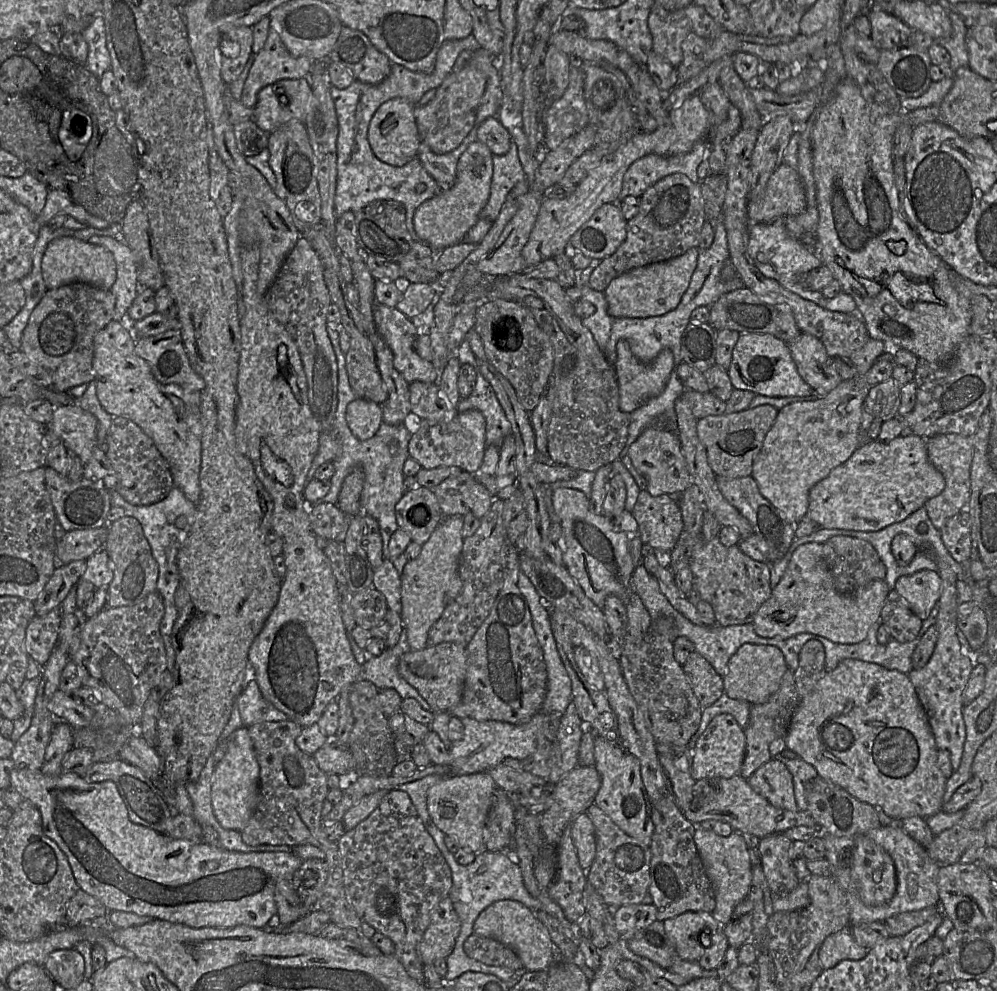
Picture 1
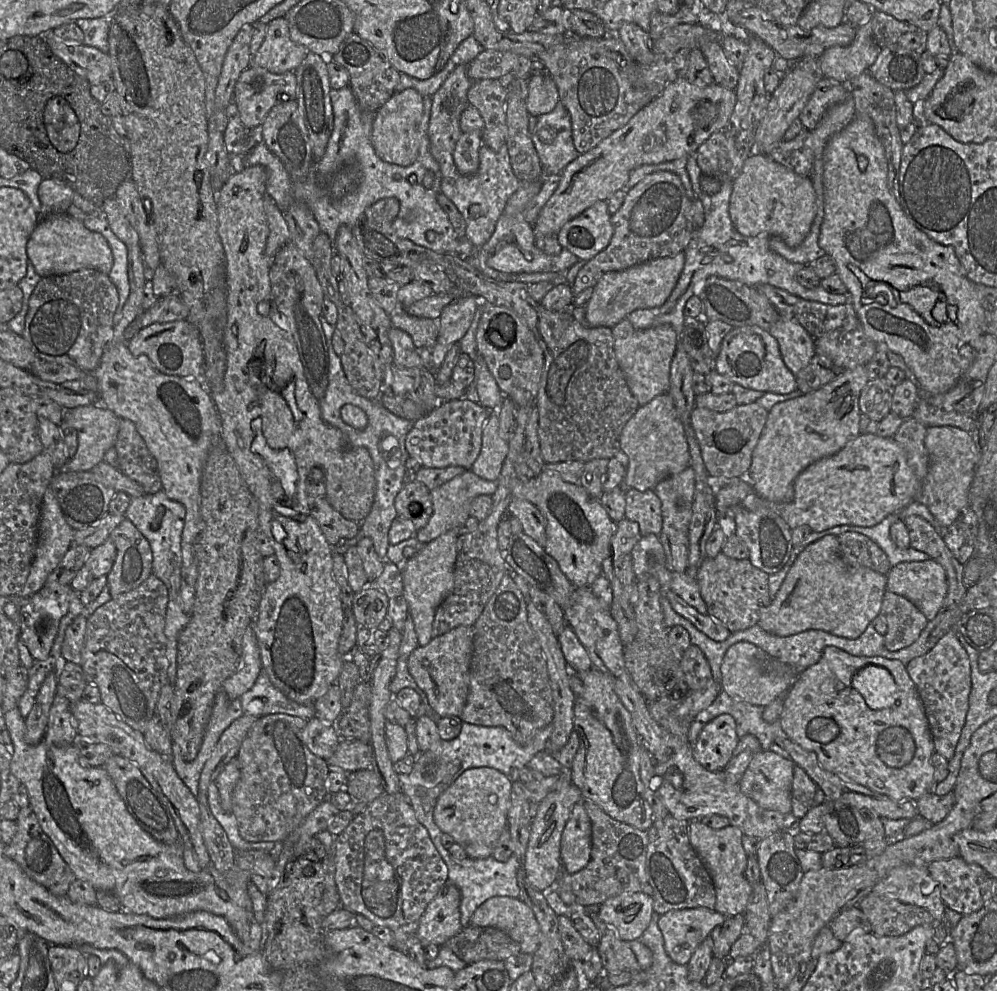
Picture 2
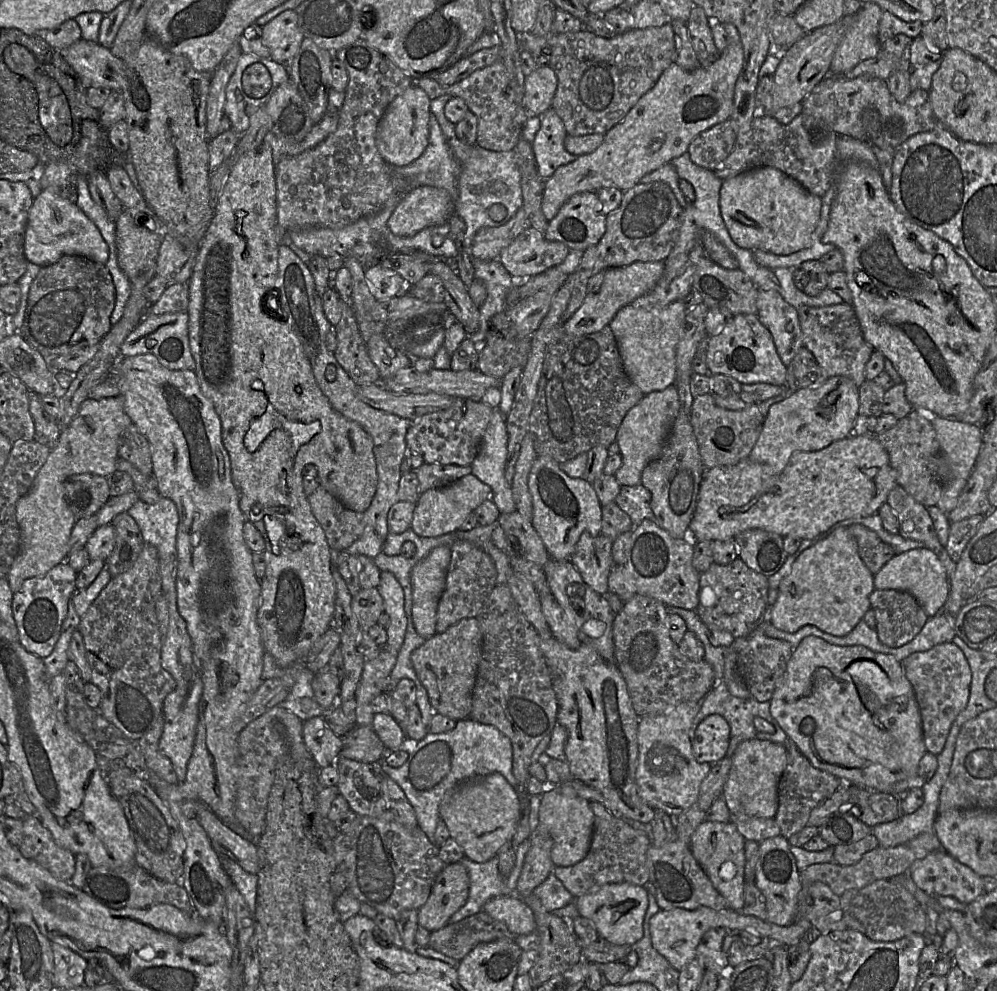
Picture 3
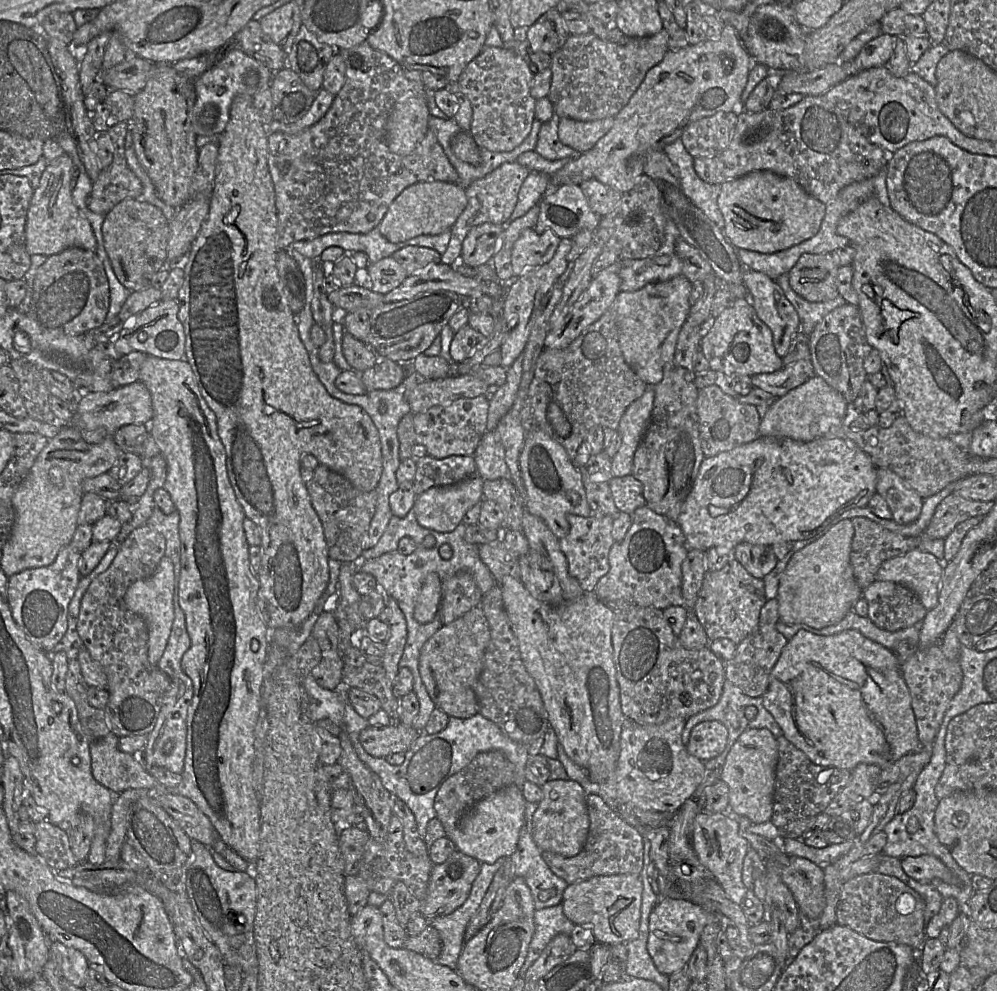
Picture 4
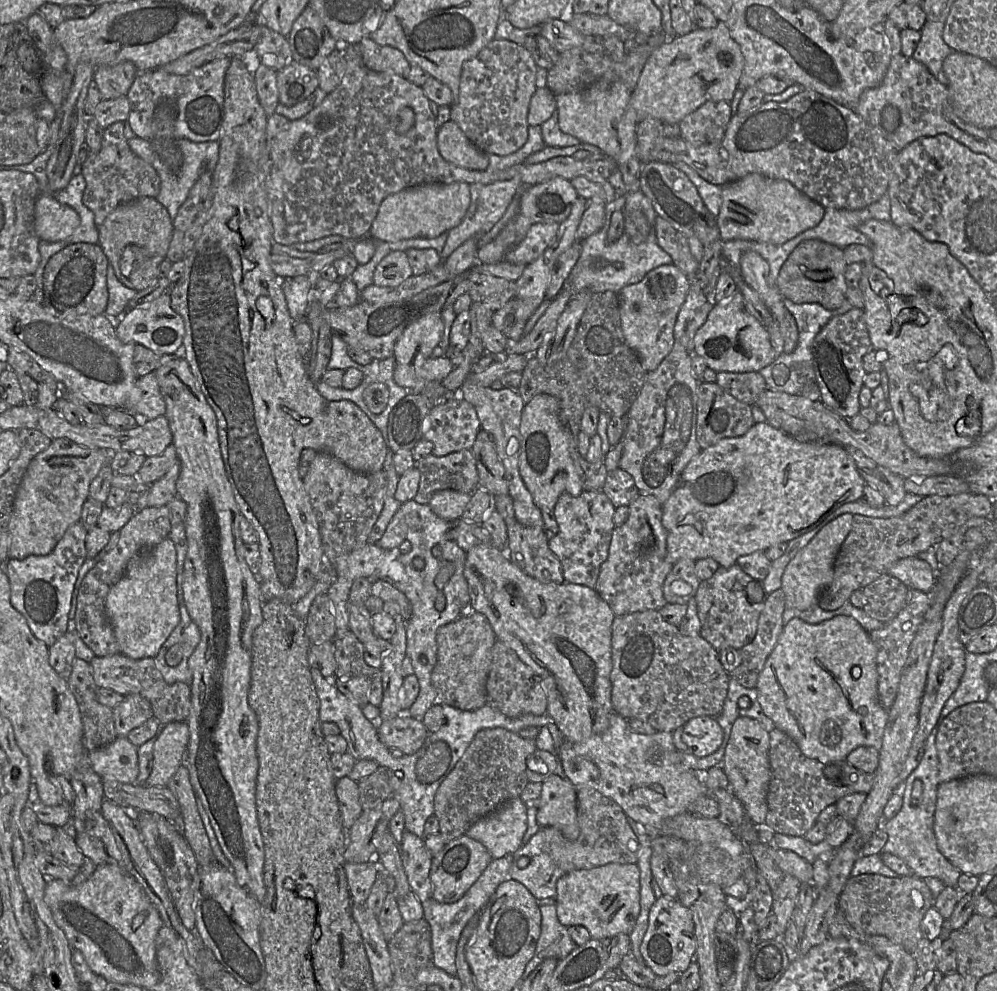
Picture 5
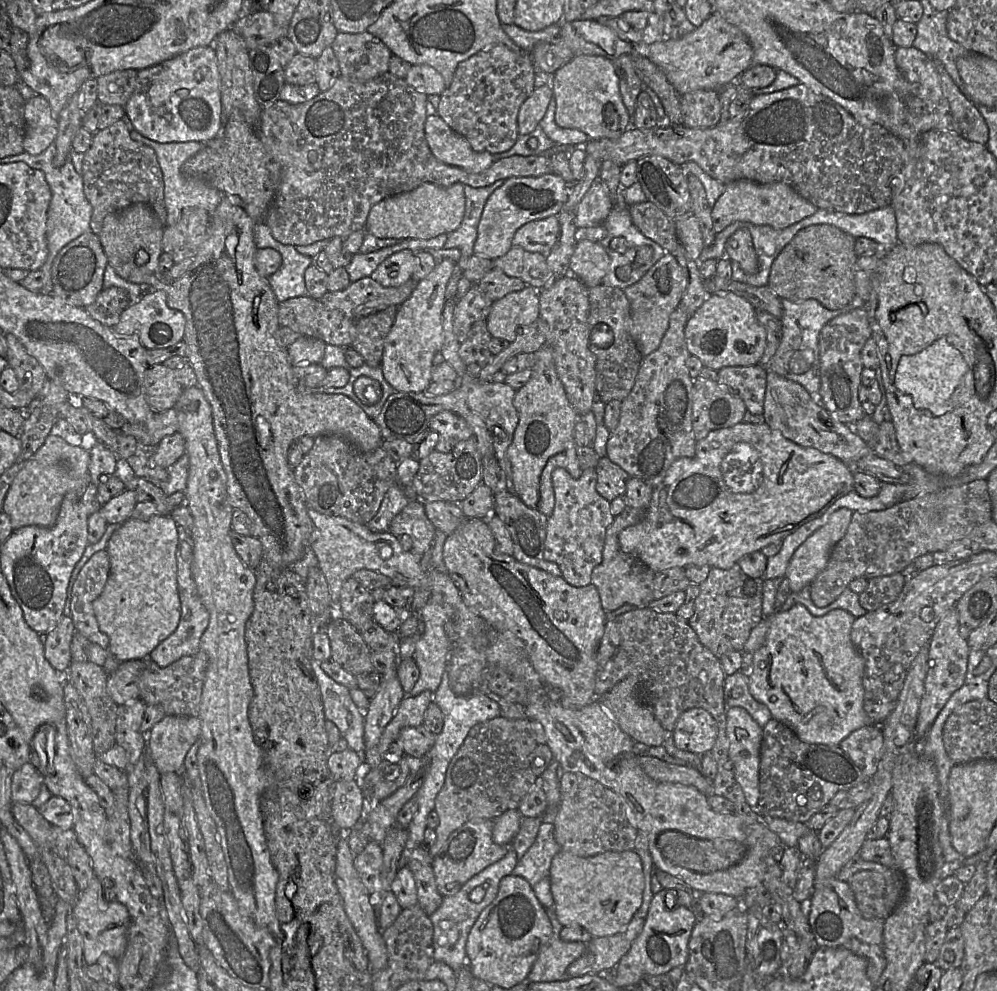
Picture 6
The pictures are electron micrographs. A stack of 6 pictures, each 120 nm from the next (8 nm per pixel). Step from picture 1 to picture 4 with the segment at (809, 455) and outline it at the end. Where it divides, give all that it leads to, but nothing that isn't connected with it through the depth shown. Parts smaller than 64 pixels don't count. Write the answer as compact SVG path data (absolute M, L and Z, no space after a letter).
M818 375L809 378L805 383L792 389L769 405L764 418L760 422L760 436L775 438L791 438L808 442L823 437L818 427L818 416L830 415L849 418L851 406L844 396Z

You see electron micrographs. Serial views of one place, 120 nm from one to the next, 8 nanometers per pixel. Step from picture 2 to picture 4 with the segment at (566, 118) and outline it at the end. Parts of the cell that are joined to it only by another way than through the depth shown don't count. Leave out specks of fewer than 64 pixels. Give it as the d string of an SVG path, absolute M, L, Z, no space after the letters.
M553 113L552 118L541 124L535 151L548 160L570 157L574 149L563 144L558 136L560 117Z

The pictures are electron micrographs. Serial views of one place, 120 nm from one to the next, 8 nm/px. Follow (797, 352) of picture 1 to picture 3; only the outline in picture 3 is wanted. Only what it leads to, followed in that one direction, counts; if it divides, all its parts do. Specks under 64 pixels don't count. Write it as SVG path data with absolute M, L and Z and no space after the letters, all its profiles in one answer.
M758 289L756 305L758 308L757 317L772 334L776 351L783 364L787 367L797 351L804 346L798 311L775 290Z

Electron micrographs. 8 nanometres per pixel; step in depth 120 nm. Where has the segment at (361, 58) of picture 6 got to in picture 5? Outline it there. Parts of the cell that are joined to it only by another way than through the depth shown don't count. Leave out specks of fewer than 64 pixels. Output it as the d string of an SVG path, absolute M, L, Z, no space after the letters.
M370 37L363 38L358 46L360 47L362 60L370 70L407 77L411 65L398 49L379 45Z

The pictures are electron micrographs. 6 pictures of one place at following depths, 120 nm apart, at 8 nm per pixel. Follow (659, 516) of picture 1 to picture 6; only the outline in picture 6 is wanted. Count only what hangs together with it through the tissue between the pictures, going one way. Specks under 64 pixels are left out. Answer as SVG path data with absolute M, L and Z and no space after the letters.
M604 456L599 459L596 473L596 490L603 498L611 502L619 496L624 496L627 481L631 477L625 470Z

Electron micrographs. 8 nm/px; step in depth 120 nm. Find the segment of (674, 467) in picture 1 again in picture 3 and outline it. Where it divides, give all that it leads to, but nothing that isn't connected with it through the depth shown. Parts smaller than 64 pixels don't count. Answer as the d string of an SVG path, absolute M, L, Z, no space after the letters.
M675 385L664 390L650 392L633 407L624 417L616 435L620 448L622 465L614 477L621 486L641 484L641 475L648 463L661 454L672 424L681 409L679 395Z

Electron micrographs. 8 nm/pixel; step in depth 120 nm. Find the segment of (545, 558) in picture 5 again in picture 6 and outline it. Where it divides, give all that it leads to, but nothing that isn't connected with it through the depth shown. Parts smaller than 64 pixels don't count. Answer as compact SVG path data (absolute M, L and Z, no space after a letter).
M510 490L494 494L493 512L507 528L514 545L512 557L518 562L541 569L555 577L560 577L562 572L559 566L544 559L544 542L547 531L548 518L541 512L526 506L522 500Z

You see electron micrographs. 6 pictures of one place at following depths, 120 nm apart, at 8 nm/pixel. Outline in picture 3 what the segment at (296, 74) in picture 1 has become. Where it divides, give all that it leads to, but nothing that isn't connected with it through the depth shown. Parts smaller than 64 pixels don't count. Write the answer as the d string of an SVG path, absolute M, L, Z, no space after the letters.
M293 9L285 10L262 26L263 41L270 51L270 59L289 64L300 49L304 39L298 25L298 15Z

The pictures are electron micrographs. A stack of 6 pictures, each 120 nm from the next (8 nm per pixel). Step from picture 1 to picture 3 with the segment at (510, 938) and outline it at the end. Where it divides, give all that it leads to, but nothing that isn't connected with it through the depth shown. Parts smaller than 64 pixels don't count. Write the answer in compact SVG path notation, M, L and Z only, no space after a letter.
M516 894L495 897L484 904L482 911L504 923L514 936L530 934L537 928L532 910Z

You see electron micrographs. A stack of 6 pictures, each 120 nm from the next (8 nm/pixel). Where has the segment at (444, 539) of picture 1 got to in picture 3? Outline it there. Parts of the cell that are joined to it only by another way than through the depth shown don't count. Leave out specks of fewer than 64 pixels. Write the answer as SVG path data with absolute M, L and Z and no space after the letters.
M435 547L411 571L412 618L417 633L426 639L436 634L438 603L451 557L451 547Z

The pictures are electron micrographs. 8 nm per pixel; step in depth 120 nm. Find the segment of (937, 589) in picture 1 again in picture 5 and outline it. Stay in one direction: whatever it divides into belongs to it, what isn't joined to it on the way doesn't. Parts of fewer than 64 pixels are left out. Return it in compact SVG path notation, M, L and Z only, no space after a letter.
M918 556L898 560L889 568L887 574L902 581L910 590L926 593L934 589L937 580L937 574L930 565Z

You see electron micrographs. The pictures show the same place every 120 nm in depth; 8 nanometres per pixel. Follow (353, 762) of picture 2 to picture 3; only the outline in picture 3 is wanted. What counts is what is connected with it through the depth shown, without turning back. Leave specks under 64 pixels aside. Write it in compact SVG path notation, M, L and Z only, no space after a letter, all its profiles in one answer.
M356 726L343 738L341 756L362 763L379 763L388 753L372 726Z

